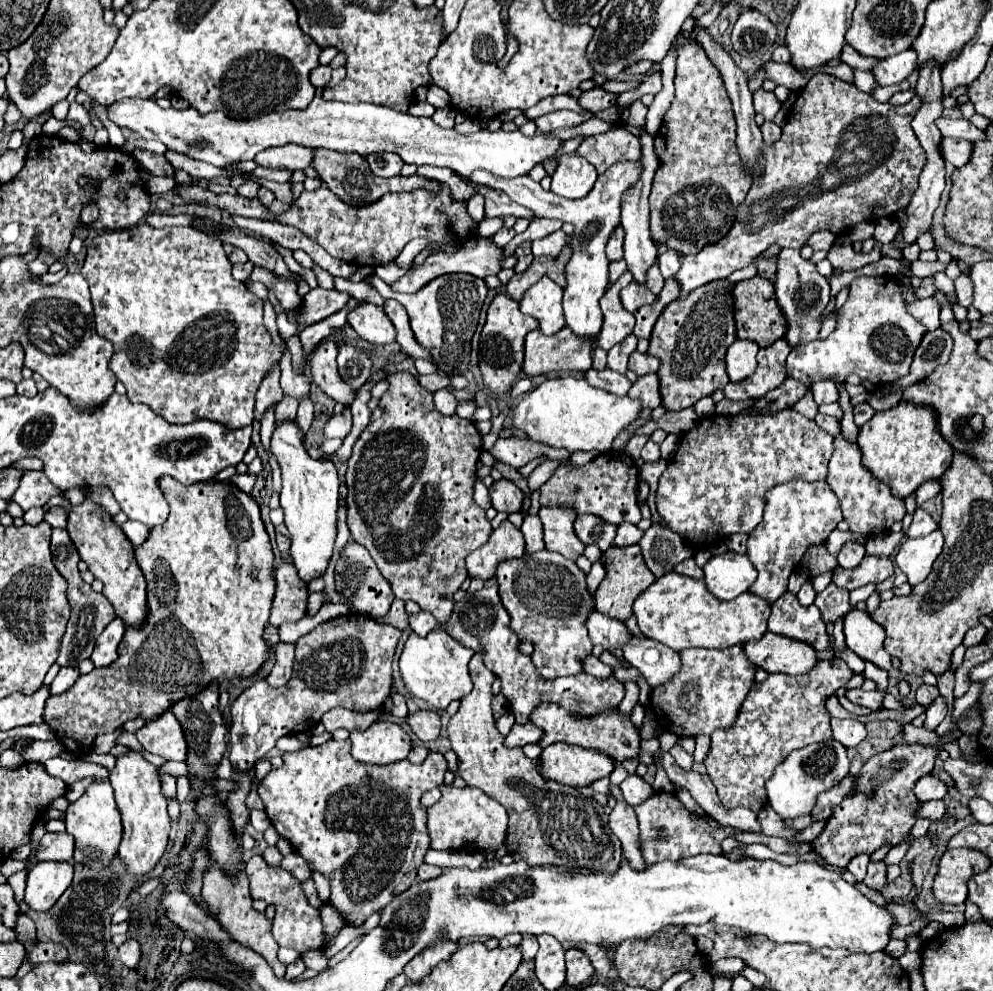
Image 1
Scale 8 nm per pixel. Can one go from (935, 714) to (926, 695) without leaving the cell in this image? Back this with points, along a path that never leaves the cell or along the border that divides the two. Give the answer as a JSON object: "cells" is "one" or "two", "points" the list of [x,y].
{"cells":"two","points":[[927,709],[929,706],[932,706],[933,702],[936,702],[936,699],[940,696]]}

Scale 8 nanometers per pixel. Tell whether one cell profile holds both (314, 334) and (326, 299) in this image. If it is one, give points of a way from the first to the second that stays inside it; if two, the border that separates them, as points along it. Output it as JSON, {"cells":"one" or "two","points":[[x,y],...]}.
{"cells":"two","points":[[303,329],[328,318],[331,314],[336,314],[339,310],[344,309],[352,299]]}

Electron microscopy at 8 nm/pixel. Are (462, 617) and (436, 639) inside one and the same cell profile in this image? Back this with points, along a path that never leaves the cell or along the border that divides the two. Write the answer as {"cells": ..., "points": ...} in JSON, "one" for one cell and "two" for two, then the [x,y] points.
{"cells":"two","points":[[443,626],[447,634],[450,634],[457,642],[463,644],[463,646],[466,646],[467,648],[472,648],[476,653]]}

